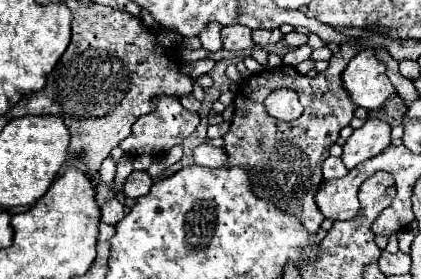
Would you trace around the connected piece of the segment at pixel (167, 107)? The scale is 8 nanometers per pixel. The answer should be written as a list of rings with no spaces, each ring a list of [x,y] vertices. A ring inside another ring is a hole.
[[[158,97],[154,103],[156,103],[156,111],[138,117],[138,121],[136,121],[134,127],[132,127],[132,135],[126,137],[126,139],[120,143],[120,147],[122,147],[128,155],[132,155],[132,157],[144,155],[144,153],[154,157],[154,155],[162,155],[162,153],[170,151],[174,145],[182,143],[188,135],[192,135],[194,129],[196,129],[196,125],[198,125],[198,121],[200,121],[198,113],[186,111],[176,97],[172,97],[172,99],[170,99],[170,97]]]

